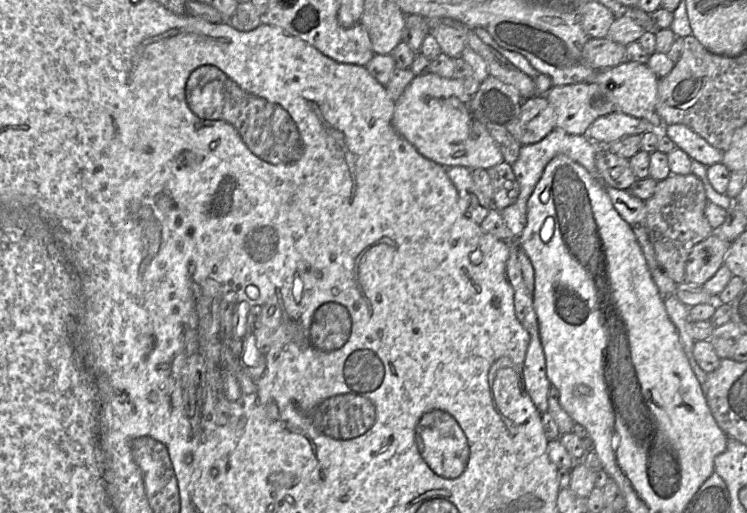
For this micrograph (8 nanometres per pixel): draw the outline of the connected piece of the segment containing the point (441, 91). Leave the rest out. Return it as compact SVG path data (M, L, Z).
M430 72L426 75L415 76L395 102L392 124L395 130L422 156L445 168L460 166L488 170L504 162L503 155L488 129L472 111L472 96L455 78L447 79Z

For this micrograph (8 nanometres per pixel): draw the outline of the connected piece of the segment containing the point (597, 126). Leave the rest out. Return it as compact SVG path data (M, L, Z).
M615 111L597 118L587 129L586 136L598 146L608 146L626 136L642 135L650 129L646 120Z

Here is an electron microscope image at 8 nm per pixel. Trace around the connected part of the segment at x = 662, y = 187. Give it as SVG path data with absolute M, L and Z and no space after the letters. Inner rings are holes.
M670 173L667 178L657 182L653 196L645 201L646 226L657 262L668 277L677 284L685 282L686 261L692 248L714 232L704 214L707 201L703 183L693 173L688 175Z

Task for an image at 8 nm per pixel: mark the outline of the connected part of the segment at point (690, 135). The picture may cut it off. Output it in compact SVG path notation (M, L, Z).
M683 124L663 125L661 132L691 159L707 167L722 162L724 152L712 147L705 139Z

